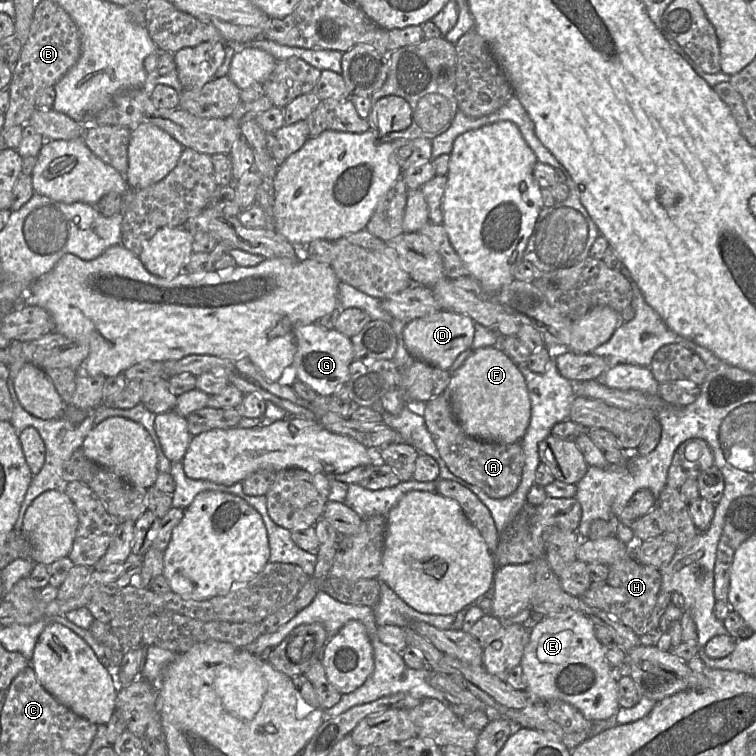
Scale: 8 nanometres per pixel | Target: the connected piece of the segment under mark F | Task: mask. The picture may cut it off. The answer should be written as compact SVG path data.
M494 346L472 352L451 374L446 391L453 413L470 437L499 444L521 441L531 417L531 403L525 379L507 354Z

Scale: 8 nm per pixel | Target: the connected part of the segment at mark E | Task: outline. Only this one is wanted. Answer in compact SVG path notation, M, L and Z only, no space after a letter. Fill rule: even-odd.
M565 613L545 617L532 615L528 626L529 641L521 657L520 665L527 684L527 692L535 699L547 703L562 700L577 708L590 721L615 717L620 706L617 700L618 681L614 669L609 665L605 645L595 636L594 622L580 613Z

